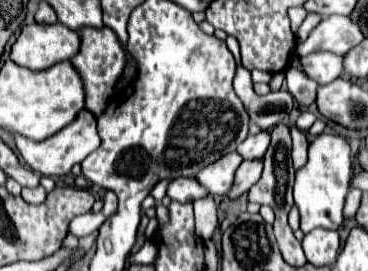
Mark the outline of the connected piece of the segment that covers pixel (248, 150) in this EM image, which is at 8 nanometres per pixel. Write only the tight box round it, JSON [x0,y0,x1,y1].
[238,132,270,160]

